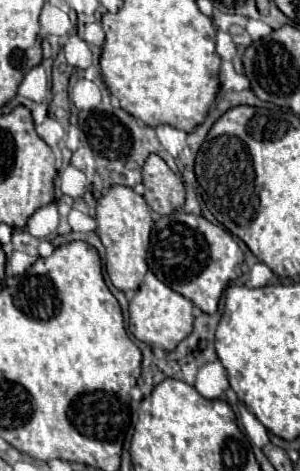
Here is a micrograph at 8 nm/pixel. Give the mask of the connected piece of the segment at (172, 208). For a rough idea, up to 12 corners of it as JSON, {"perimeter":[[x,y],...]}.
{"perimeter":[[158,156],[133,189],[164,216],[184,204],[184,182]]}

